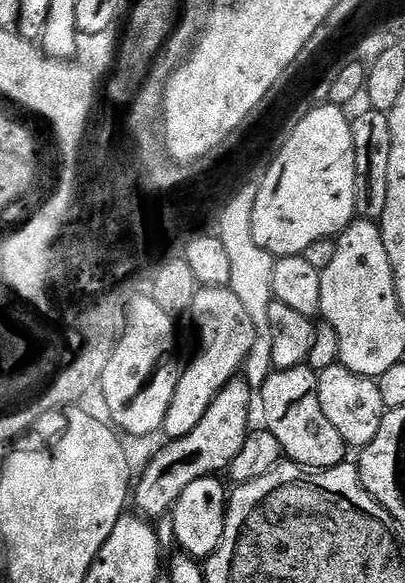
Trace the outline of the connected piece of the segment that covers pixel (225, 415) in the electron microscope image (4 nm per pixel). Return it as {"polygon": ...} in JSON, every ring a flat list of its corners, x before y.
{"polygon":[[235,378,226,383,216,394,212,406,200,418,200,426,179,440,163,443,158,452,151,457,149,464,140,473,140,477,132,488,132,504,137,515,143,518,157,518,173,509,175,502,196,482,196,478,218,476,230,467,232,458,240,454,240,446,244,446,246,437,251,431,250,395,252,389,245,379]]}

